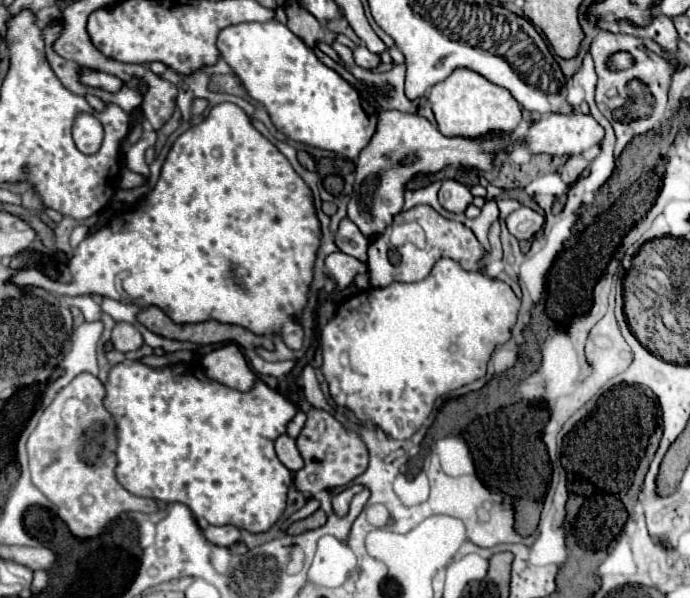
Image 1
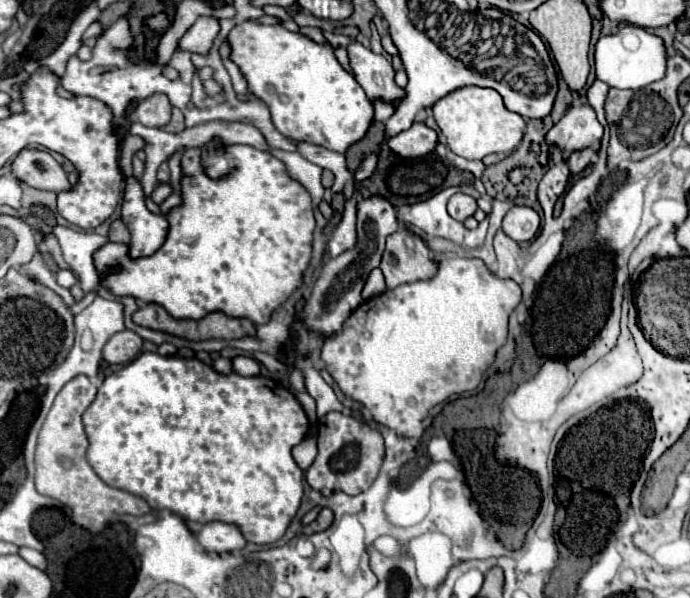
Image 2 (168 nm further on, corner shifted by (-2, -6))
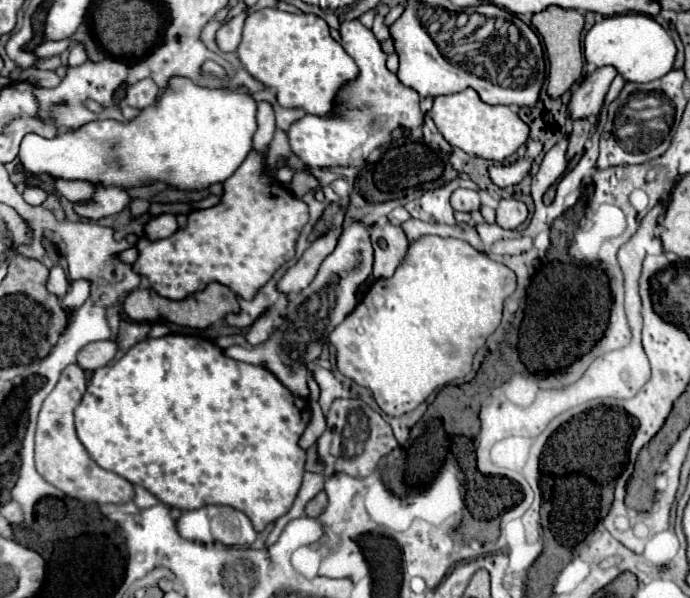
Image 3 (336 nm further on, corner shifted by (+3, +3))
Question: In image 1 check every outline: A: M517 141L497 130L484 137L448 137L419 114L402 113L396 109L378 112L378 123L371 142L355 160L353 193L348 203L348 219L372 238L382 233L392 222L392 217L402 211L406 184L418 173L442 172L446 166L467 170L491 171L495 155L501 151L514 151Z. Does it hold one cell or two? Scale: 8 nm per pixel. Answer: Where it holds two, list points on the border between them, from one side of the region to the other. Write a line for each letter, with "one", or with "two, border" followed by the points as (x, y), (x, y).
A: one

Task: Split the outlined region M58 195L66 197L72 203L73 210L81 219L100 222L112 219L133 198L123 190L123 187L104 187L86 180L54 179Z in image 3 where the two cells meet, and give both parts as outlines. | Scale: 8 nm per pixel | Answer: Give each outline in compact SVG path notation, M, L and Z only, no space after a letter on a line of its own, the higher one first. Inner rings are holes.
M54 179L54 186L58 195L66 197L70 202L80 203L80 200L91 199L95 193L92 183L86 180Z
M94 184L93 187L95 193L91 199L72 203L74 212L81 219L96 222L112 219L133 200L123 187L104 187L103 184Z

